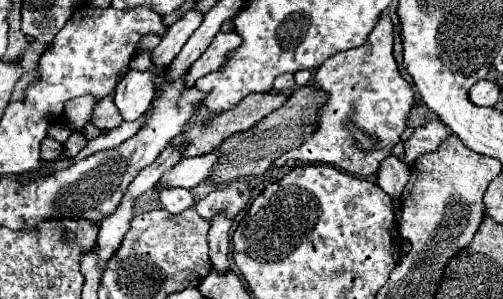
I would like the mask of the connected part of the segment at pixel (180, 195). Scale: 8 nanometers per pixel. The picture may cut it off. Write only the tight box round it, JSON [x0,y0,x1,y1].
[156,186,194,214]

